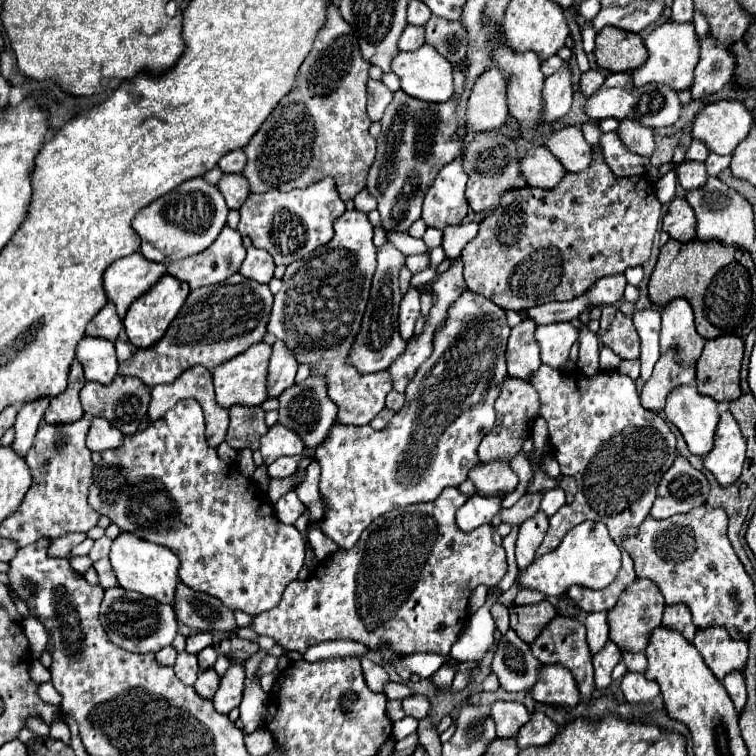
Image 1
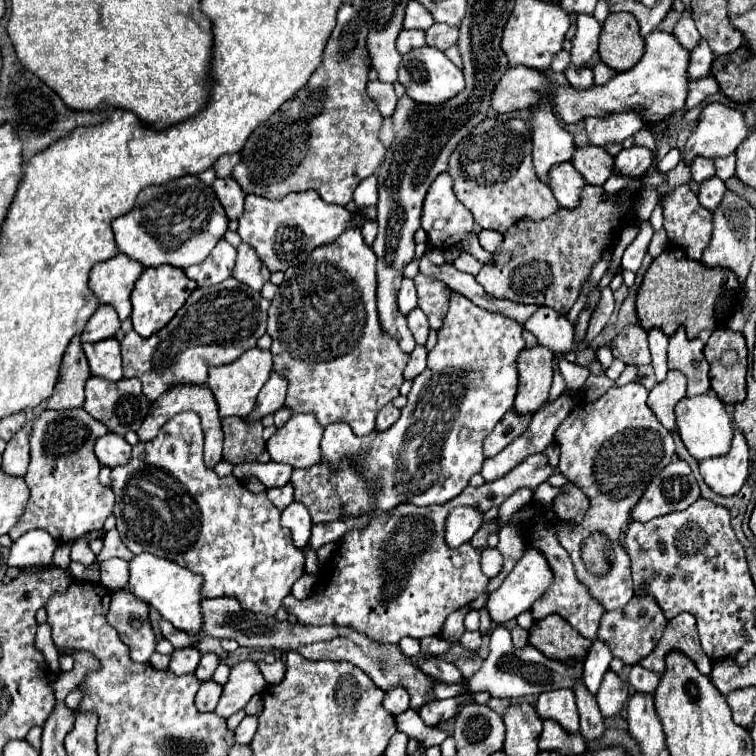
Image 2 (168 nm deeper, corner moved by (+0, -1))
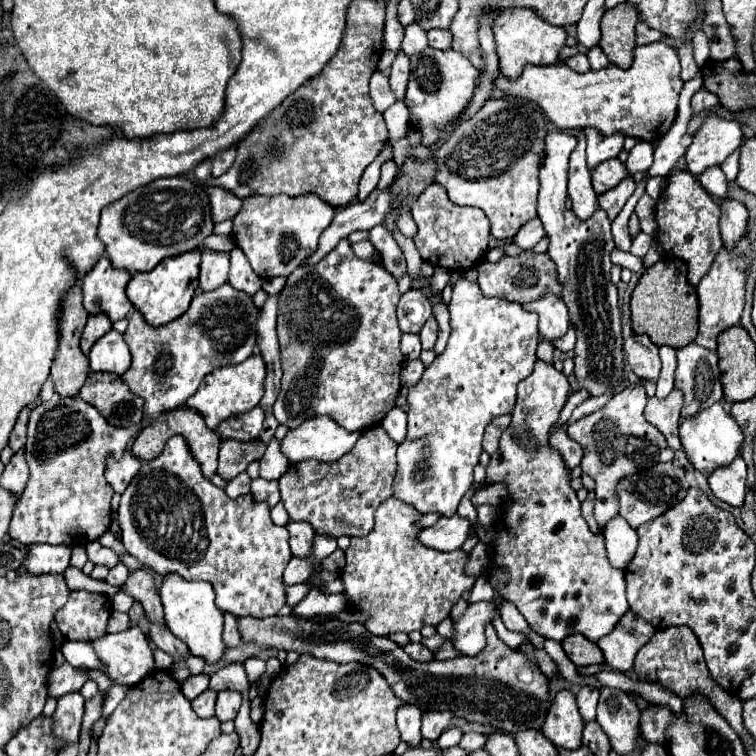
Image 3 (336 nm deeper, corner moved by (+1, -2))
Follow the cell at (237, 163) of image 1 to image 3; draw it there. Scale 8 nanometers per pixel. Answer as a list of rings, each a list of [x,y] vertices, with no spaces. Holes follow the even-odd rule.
[[[234,146],[228,148],[228,150],[224,150],[224,152],[220,152],[220,156],[212,160],[212,176],[214,176],[214,178],[216,178],[216,176],[222,176],[222,174],[232,166],[234,156],[236,156],[236,148],[234,148]]]

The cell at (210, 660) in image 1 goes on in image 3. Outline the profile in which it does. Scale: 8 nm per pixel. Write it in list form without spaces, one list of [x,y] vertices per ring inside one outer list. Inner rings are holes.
[[[192,674],[190,678],[186,678],[186,682],[182,684],[182,694],[186,694],[188,700],[194,700],[198,694],[202,694],[208,688],[208,674]]]

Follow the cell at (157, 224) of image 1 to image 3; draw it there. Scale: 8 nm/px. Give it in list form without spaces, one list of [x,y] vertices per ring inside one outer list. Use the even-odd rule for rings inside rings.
[[[182,176],[158,178],[142,188],[136,188],[134,192],[126,194],[118,202],[106,206],[102,210],[102,218],[98,226],[98,238],[104,242],[112,266],[126,268],[130,272],[150,272],[164,258],[198,250],[204,244],[204,240],[212,236],[212,232],[214,232],[214,222],[212,222],[212,208],[210,208],[210,198],[206,194],[206,188]]]

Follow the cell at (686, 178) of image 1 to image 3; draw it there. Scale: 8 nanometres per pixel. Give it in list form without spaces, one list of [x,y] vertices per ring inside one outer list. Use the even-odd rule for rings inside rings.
[[[728,196],[720,198],[720,234],[726,246],[732,248],[742,238],[746,220],[748,212],[744,204],[740,204],[738,200],[730,200]]]

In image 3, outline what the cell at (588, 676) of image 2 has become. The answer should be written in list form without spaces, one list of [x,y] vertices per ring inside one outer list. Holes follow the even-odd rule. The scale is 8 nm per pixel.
[[[582,686],[580,692],[576,694],[576,702],[584,720],[592,720],[596,716],[598,696],[600,696],[600,690],[596,686]]]

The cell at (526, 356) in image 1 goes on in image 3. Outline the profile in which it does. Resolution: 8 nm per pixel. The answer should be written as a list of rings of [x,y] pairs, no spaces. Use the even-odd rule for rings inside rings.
[[[536,360],[532,374],[518,384],[512,424],[502,434],[500,448],[490,458],[490,464],[486,468],[486,482],[504,482],[510,492],[510,500],[504,504],[504,508],[500,510],[500,518],[494,524],[496,534],[492,542],[492,562],[510,572],[510,582],[498,590],[500,596],[508,598],[520,610],[534,632],[556,642],[560,642],[568,634],[578,632],[596,642],[598,638],[612,632],[614,624],[628,610],[628,600],[624,572],[610,566],[604,550],[604,538],[592,534],[580,514],[580,502],[576,498],[576,492],[570,488],[570,470],[564,466],[558,452],[550,450],[548,446],[548,430],[558,420],[568,392],[568,378],[552,364],[542,360]]]

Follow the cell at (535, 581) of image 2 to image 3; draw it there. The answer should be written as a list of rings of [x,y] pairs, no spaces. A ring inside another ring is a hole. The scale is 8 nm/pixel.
[[[498,598],[470,604],[466,614],[454,624],[454,636],[452,636],[454,646],[464,656],[476,656],[486,646],[486,638],[484,638],[486,624],[494,622],[500,610],[502,604]]]

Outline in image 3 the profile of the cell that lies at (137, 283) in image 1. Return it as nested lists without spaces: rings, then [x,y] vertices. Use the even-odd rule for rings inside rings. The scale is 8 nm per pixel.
[[[102,256],[96,262],[96,268],[92,268],[92,272],[82,282],[84,308],[88,314],[106,312],[112,322],[126,318],[132,310],[132,304],[126,298],[126,286],[130,278],[132,272],[114,268],[108,256]]]

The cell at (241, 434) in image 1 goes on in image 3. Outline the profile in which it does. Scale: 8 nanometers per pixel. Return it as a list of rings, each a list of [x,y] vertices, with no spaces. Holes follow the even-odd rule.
[[[260,438],[256,440],[222,440],[220,446],[220,464],[218,464],[218,474],[226,480],[232,480],[240,472],[246,470],[246,466],[252,460],[260,460],[264,454],[264,444]]]

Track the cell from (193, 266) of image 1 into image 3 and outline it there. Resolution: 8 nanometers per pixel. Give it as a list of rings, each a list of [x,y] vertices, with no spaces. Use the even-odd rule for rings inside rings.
[[[202,248],[202,270],[200,270],[200,290],[208,292],[218,288],[228,280],[228,254]]]

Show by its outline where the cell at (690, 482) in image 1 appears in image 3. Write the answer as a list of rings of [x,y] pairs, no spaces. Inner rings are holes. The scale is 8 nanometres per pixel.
[[[666,462],[666,464],[656,464],[650,468],[648,476],[632,476],[626,480],[620,480],[618,484],[618,498],[620,498],[620,516],[632,526],[638,528],[644,522],[650,522],[654,518],[658,518],[660,514],[664,514],[668,508],[672,508],[674,504],[682,502],[684,496],[688,494],[688,480],[686,480],[686,472],[682,466],[676,466],[674,462]]]

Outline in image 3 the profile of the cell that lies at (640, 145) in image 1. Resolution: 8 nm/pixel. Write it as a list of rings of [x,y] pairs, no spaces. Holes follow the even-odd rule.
[[[628,174],[626,178],[620,180],[618,186],[614,186],[614,188],[610,188],[604,194],[598,196],[600,208],[606,210],[606,214],[610,216],[610,220],[616,218],[616,214],[622,210],[622,206],[626,204],[626,200],[632,196],[634,188],[636,188],[636,182],[634,182],[632,174]]]

